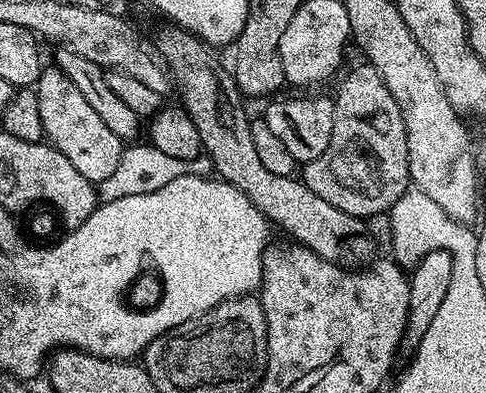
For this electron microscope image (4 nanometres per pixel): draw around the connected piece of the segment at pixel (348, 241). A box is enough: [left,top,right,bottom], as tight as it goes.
[169,32,376,269]

